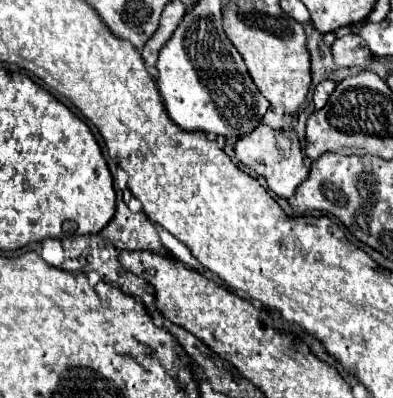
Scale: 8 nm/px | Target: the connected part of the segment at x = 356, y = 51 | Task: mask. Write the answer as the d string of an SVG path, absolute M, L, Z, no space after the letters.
M348 34L344 38L338 38L332 44L332 56L336 66L344 66L344 68L366 68L372 62L372 54L366 46L366 42L356 36L356 34Z

